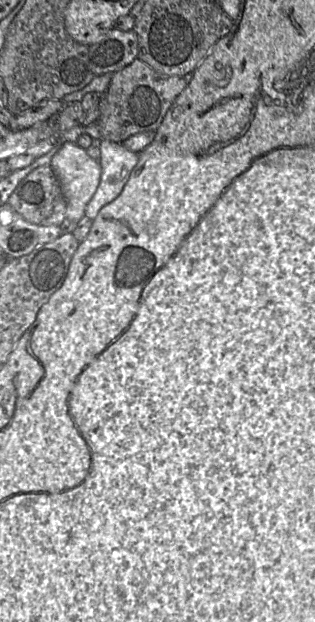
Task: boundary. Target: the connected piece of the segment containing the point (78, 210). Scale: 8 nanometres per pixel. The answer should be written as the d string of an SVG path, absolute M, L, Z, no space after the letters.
M66 142L52 157L50 166L59 181L66 202L66 218L77 223L85 215L87 204L100 182L100 163L92 159L77 143Z

